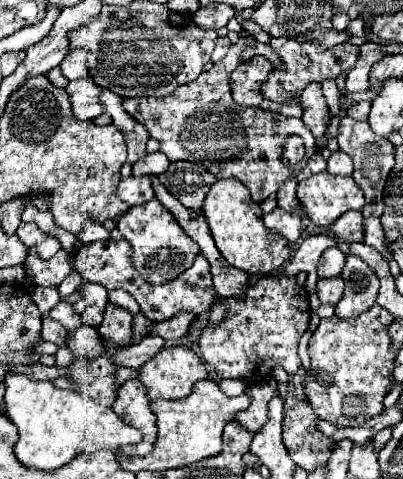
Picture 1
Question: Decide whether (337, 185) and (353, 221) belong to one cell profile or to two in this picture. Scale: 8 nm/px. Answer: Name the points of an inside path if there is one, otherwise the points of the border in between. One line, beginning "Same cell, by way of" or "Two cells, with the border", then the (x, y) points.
Two cells, with the border (327, 231), (329, 229), (329, 226), (331, 226), (333, 222), (336, 222), (343, 214), (346, 214), (348, 211), (362, 211)

